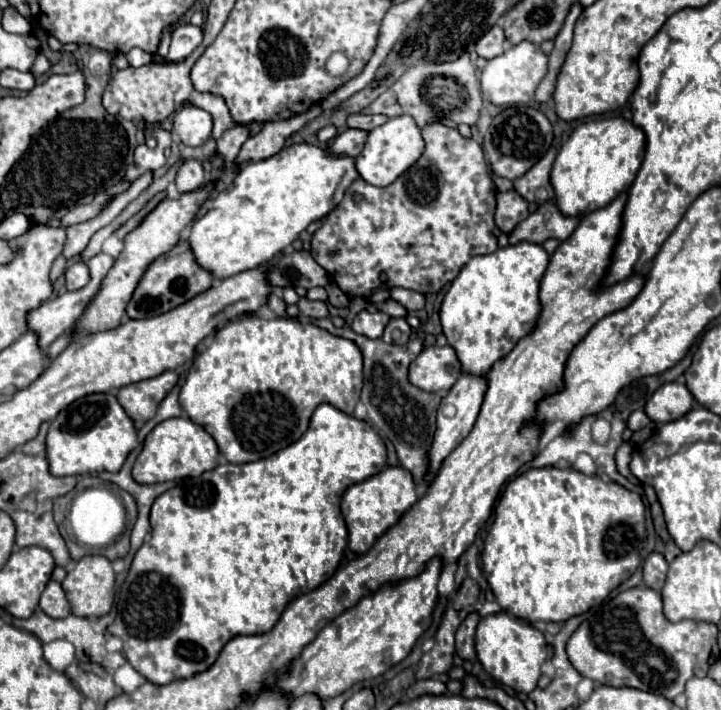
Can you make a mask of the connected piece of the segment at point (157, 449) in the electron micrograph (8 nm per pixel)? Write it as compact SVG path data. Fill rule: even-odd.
M187 417L167 419L159 423L145 439L145 445L133 465L133 479L137 483L161 483L185 477L199 477L201 473L217 467L217 457L217 443L203 427L199 427Z

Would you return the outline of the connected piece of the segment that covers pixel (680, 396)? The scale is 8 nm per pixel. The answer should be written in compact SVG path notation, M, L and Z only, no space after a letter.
M673 381L665 383L653 393L653 397L645 405L645 413L649 415L651 421L667 423L681 419L691 407L693 407L693 395L689 393L689 389Z

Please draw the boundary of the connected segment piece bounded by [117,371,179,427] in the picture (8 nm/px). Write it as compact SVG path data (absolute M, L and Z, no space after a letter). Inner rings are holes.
M165 371L157 377L121 387L117 393L117 399L127 411L127 415L137 423L137 427L141 427L157 413L159 403L171 393L177 381L179 381L177 371Z

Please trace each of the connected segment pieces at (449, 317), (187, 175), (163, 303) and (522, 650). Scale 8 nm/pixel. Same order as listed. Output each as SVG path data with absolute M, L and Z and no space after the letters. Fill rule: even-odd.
M517 243L489 255L477 255L461 269L445 293L441 325L465 373L485 375L499 355L507 355L521 337L533 331L541 311L539 283L547 263L549 255L541 245Z
M185 159L177 171L175 177L177 189L179 193L187 193L193 191L197 187L201 187L205 183L205 173L203 173L203 165L197 159Z
M181 241L171 251L167 251L161 257L157 257L149 265L149 269L141 277L141 281L139 281L139 285L137 285L137 289L135 289L133 297L131 297L131 303L127 307L127 317L129 319L147 319L147 317L155 317L155 315L167 313L173 307L177 307L179 303L189 301L197 293L209 289L211 281L213 281L213 277L195 263L195 257L191 255L189 243Z
M499 611L479 621L477 633L475 633L475 651L483 669L493 679L501 681L513 691L531 693L537 687L537 681L541 677L541 665L547 659L549 647L543 631L535 629L531 623L515 619L507 611Z

